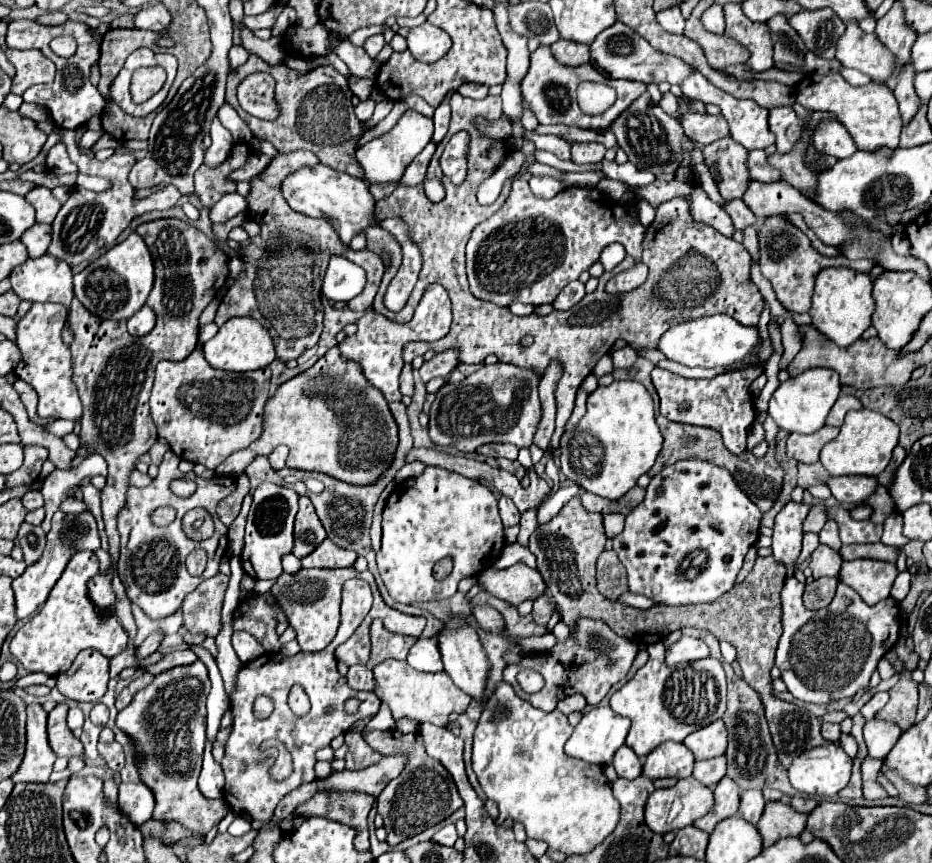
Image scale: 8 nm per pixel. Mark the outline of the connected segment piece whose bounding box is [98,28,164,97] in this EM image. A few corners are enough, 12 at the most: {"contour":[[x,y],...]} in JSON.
{"contour":[[109,29],[100,45],[98,89],[108,95],[126,57],[156,47],[153,31]]}

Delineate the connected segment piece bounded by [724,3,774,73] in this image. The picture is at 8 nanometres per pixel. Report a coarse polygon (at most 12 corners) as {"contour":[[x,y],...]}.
{"contour":[[726,3],[726,35],[750,51],[750,67],[774,67],[770,29],[742,3]]}

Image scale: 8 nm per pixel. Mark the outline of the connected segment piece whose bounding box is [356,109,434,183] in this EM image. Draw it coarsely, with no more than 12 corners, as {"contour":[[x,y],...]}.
{"contour":[[414,109],[356,151],[370,183],[398,183],[430,143]]}

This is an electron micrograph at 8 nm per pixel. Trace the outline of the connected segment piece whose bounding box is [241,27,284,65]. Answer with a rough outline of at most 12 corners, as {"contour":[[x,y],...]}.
{"contour":[[243,27],[244,49],[266,63],[278,65],[284,59],[282,39],[256,39]]}

